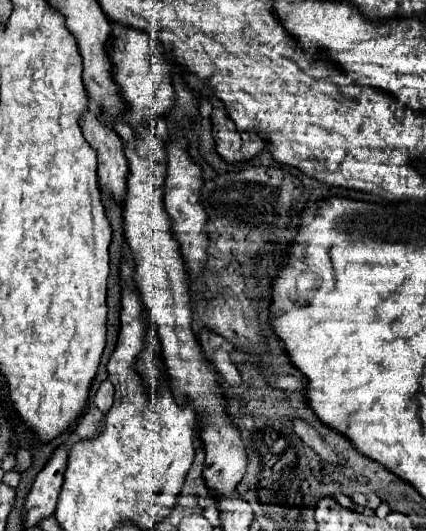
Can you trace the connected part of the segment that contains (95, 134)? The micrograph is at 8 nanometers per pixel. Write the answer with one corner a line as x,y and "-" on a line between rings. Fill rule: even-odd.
89,107
81,113
81,131
89,145
97,151
99,161
99,185
113,195
117,203
123,203
125,197
125,179
129,173
127,159
123,153
123,143
119,135
109,129
97,117
97,107

